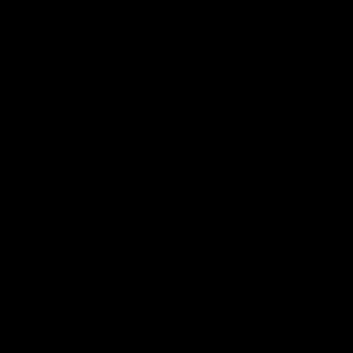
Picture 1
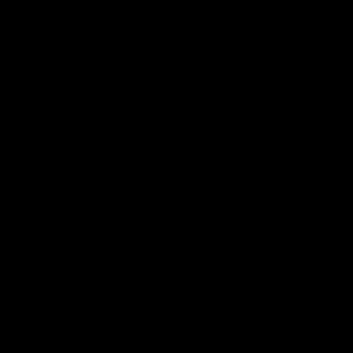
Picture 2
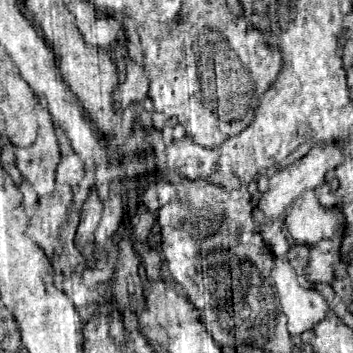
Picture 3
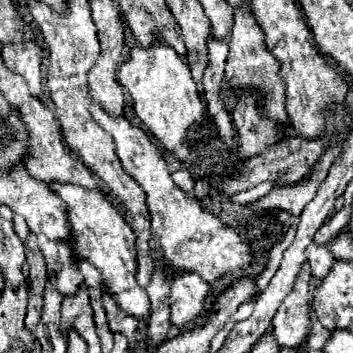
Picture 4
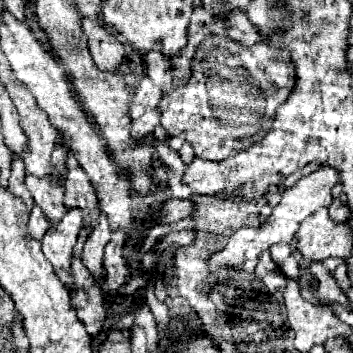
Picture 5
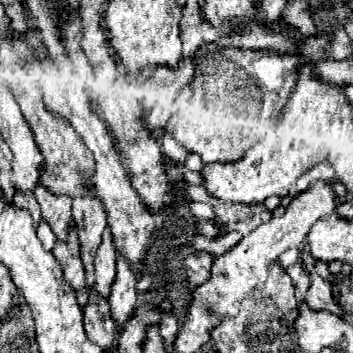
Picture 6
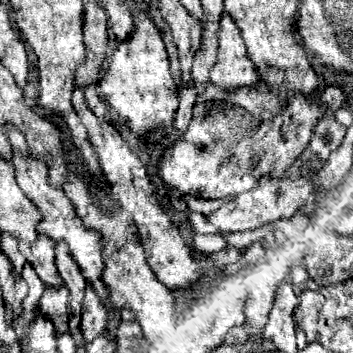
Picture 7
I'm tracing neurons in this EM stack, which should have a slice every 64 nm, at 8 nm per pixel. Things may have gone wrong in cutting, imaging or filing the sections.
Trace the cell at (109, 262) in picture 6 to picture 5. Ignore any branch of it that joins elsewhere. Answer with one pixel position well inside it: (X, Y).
(93, 253)

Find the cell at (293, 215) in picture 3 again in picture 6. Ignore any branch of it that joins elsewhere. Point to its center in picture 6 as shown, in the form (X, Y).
(332, 239)

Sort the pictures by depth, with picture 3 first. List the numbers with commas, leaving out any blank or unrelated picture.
3, 5, 6, 7, 4

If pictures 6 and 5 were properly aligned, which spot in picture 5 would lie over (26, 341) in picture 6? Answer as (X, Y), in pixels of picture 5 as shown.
(21, 340)

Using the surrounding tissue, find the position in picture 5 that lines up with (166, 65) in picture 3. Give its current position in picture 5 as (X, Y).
(174, 81)

